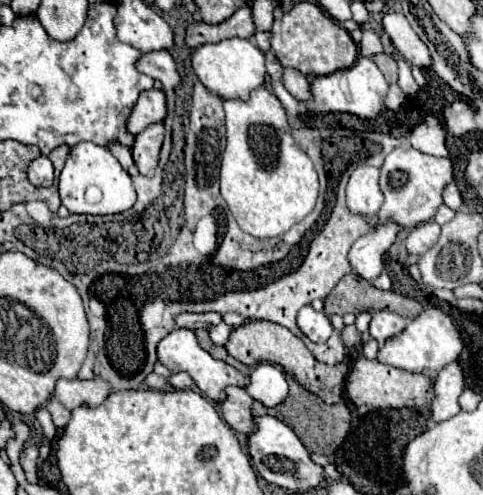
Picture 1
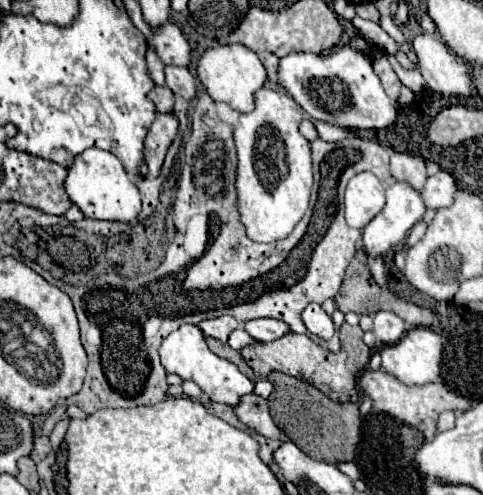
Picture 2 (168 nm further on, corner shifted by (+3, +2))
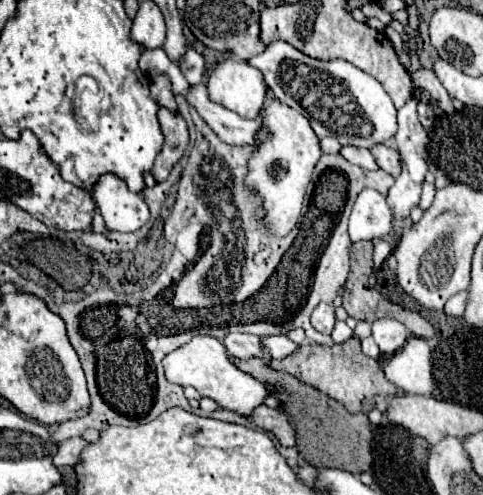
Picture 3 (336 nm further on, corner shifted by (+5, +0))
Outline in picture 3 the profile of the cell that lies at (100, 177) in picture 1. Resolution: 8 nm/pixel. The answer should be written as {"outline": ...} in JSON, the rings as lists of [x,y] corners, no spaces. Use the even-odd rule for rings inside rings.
{"outline":[[[113,172],[101,174],[91,190],[95,208],[101,212],[107,230],[135,232],[149,220],[149,208],[141,194],[131,192]]]}

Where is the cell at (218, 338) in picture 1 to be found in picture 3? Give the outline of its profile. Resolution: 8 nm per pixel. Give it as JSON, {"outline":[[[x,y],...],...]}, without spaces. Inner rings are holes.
{"outline":[[[261,336],[261,346],[271,354],[271,358],[285,358],[287,354],[297,350],[297,344],[287,340],[285,336]]]}

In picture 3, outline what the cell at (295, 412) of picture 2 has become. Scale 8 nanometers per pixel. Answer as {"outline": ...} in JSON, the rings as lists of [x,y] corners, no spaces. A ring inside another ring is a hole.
{"outline":[[[231,356],[231,362],[239,370],[243,370],[243,372],[251,374],[253,378],[257,378],[259,382],[263,382],[281,400],[281,406],[277,410],[281,414],[285,414],[287,420],[291,422],[291,426],[295,428],[297,450],[299,450],[299,456],[307,464],[311,464],[315,468],[341,468],[351,474],[367,472],[371,468],[373,432],[371,432],[369,418],[365,414],[347,412],[339,402],[331,400],[327,394],[315,390],[313,386],[299,382],[291,374],[269,368],[261,358],[241,360],[241,358]]]}

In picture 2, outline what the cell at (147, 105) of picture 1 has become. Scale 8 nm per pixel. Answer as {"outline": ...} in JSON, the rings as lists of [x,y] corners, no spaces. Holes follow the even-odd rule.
{"outline":[[[155,86],[151,92],[153,92],[153,102],[155,102],[157,112],[171,112],[173,110],[173,92],[169,92],[169,88]]]}

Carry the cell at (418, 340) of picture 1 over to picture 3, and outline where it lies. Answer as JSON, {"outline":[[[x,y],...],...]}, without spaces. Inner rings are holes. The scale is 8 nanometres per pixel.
{"outline":[[[411,336],[401,350],[397,350],[383,364],[385,378],[409,394],[429,396],[435,388],[431,348],[425,338]]]}

